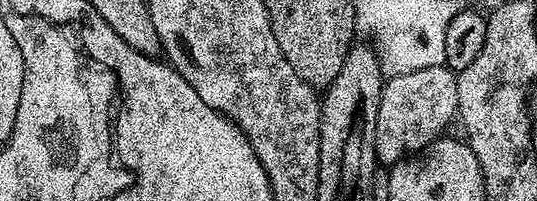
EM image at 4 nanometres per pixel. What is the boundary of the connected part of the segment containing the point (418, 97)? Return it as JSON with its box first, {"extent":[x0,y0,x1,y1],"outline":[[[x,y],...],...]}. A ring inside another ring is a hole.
{"extent":[375,65,457,165],"outline":[[[445,65],[423,67],[423,71],[389,77],[382,86],[376,117],[375,145],[378,162],[394,165],[421,152],[446,132],[445,127],[456,116],[457,105],[457,73]]]}

